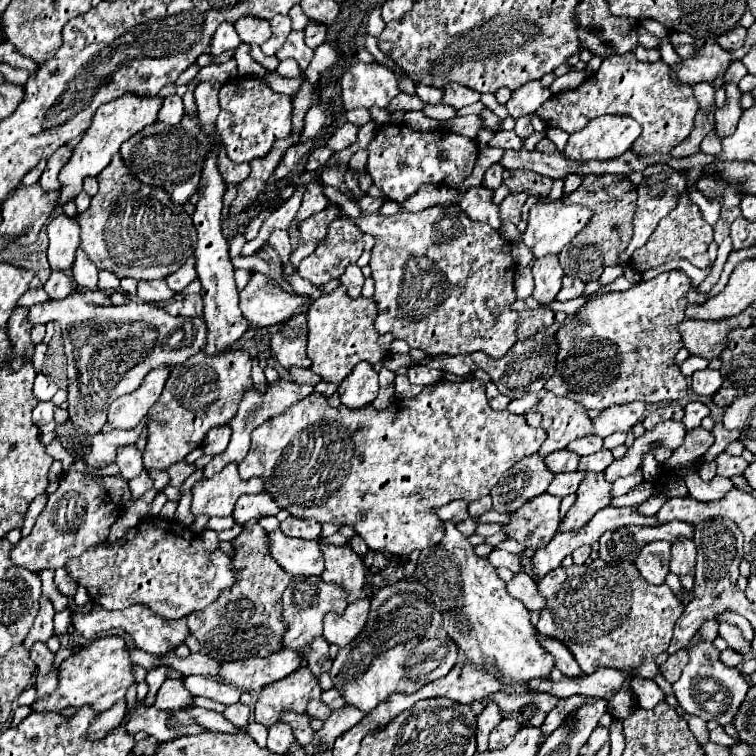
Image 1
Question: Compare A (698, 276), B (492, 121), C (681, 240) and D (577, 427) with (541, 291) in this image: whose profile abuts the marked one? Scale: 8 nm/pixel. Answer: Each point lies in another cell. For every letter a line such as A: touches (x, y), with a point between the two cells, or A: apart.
A: apart
B: apart
C: apart
D: apart

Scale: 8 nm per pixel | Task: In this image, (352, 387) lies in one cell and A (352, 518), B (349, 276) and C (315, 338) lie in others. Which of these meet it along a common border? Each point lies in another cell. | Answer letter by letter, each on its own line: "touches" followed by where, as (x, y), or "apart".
A: touches (353, 408)
B: apart
C: touches (354, 367)

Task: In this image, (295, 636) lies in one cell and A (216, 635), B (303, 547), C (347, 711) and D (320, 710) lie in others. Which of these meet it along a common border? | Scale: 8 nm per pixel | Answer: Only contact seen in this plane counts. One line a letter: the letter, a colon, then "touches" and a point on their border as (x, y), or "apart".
A: touches (282, 612)
B: touches (306, 575)
C: apart
D: apart

